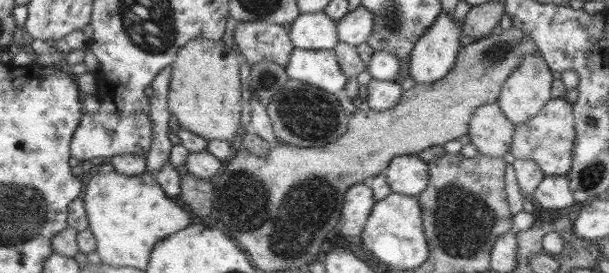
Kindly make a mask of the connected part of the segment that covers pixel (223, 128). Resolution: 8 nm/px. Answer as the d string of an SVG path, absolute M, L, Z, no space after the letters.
M198 38L198 40L191 40L188 44L185 44L179 51L178 56L176 57L175 63L172 66L172 76L170 79L170 86L168 89L168 102L170 112L173 115L173 118L178 122L179 127L183 127L200 137L203 137L207 140L211 139L219 139L224 141L233 140L235 134L237 134L237 130L239 128L241 112L243 111L243 96L241 95L241 72L240 72L240 64L241 60L238 59L238 56L234 53L234 50L231 46L227 46L222 39L219 41L213 40L202 40L202 38Z

